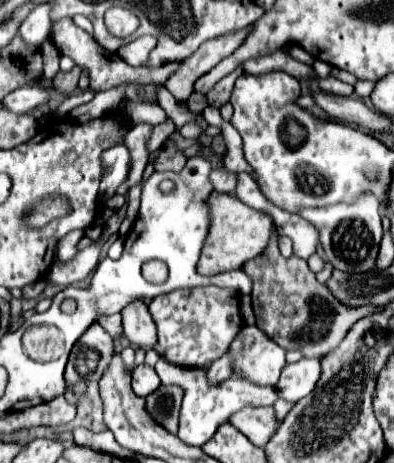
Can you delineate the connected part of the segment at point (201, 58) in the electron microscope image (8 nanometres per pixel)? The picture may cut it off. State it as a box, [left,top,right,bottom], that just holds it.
[164,28,250,100]

